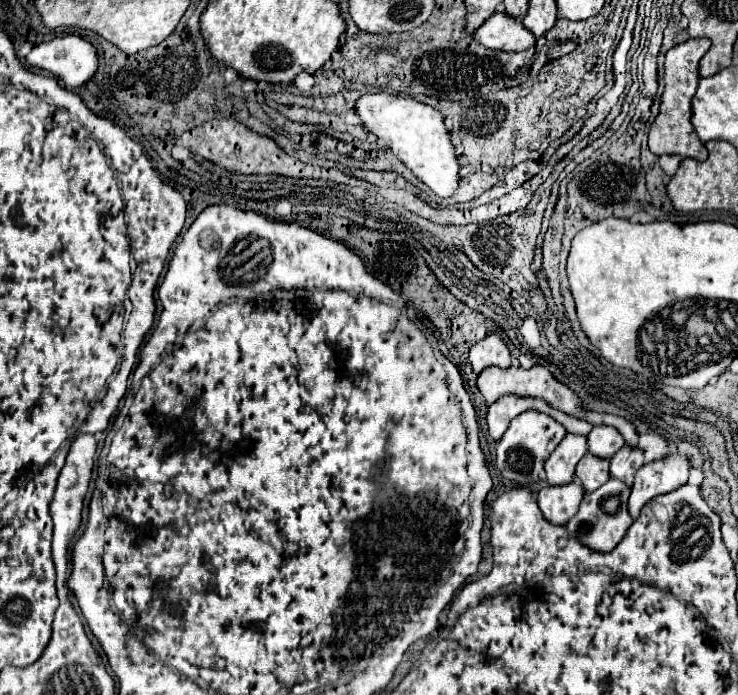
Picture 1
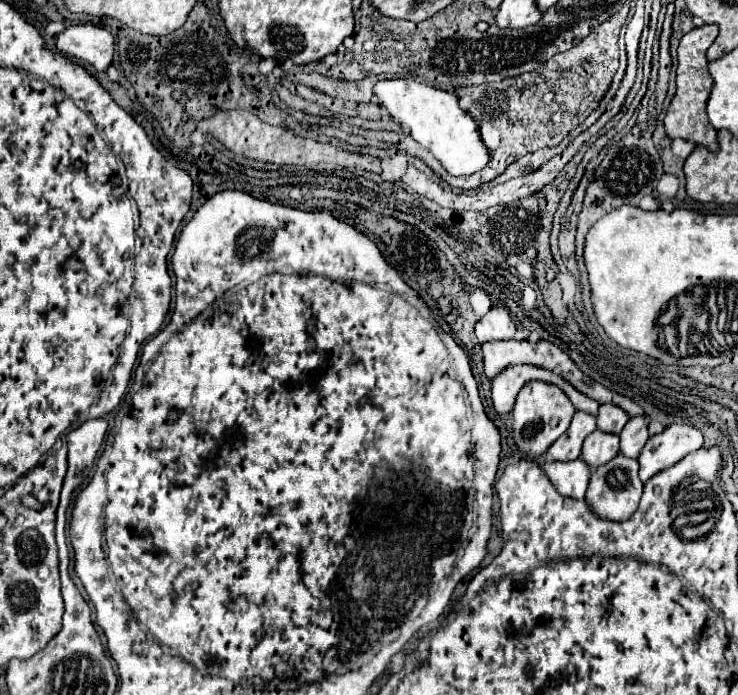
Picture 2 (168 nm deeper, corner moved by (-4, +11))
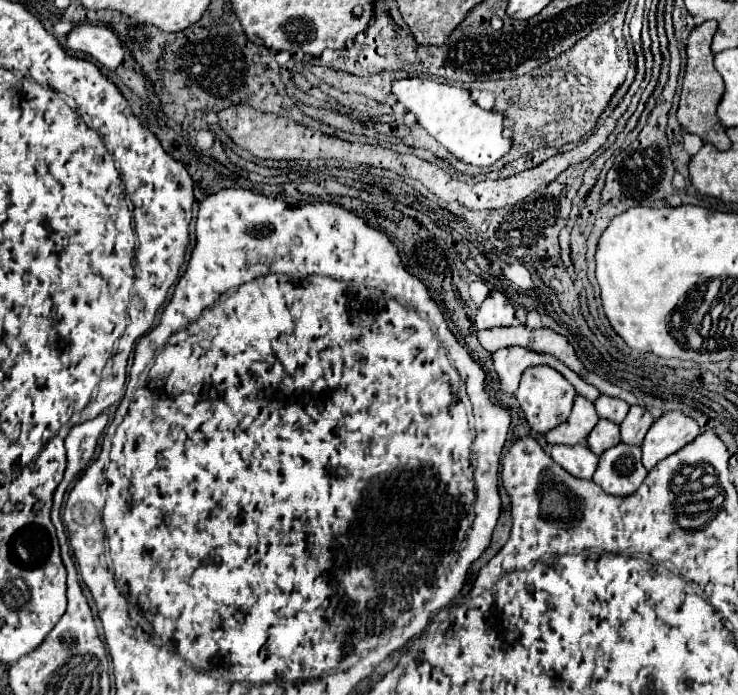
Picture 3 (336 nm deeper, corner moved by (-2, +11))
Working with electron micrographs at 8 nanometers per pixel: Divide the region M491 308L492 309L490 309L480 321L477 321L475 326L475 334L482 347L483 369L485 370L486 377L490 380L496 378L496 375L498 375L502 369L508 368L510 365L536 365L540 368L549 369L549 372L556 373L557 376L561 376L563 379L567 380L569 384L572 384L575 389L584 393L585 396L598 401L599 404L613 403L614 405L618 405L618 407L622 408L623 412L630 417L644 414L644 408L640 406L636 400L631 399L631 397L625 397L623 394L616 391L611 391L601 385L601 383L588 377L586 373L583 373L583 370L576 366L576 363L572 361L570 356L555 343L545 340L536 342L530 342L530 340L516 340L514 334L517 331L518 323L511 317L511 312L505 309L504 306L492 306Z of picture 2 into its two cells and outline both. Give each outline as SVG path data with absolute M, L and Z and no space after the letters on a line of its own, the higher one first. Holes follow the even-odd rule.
M492 306L491 308L476 323L475 334L477 340L484 344L486 341L513 339L518 323L511 317L511 312L504 306Z
M513 338L507 340L486 341L486 343L481 344L481 347L483 354L483 369L485 370L486 377L490 380L496 378L496 375L498 375L502 369L508 368L510 365L536 365L540 368L549 369L549 372L556 373L557 376L561 376L563 379L567 380L569 384L572 384L575 389L584 393L585 396L598 401L599 404L613 403L614 405L618 405L618 407L622 408L623 412L630 417L644 414L644 408L640 406L636 400L631 399L631 397L625 397L623 394L616 391L611 391L601 385L601 383L588 377L586 373L583 373L583 370L576 366L576 363L572 361L570 356L555 343L545 340L539 340L536 342L530 342L530 340L518 341Z

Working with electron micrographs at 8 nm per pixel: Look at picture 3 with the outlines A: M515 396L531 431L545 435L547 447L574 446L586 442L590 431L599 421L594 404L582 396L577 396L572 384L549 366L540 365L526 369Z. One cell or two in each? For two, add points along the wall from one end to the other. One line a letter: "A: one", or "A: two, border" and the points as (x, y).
A: two, border (576, 395), (573, 398), (569, 417), (564, 423), (552, 428), (545, 435)

